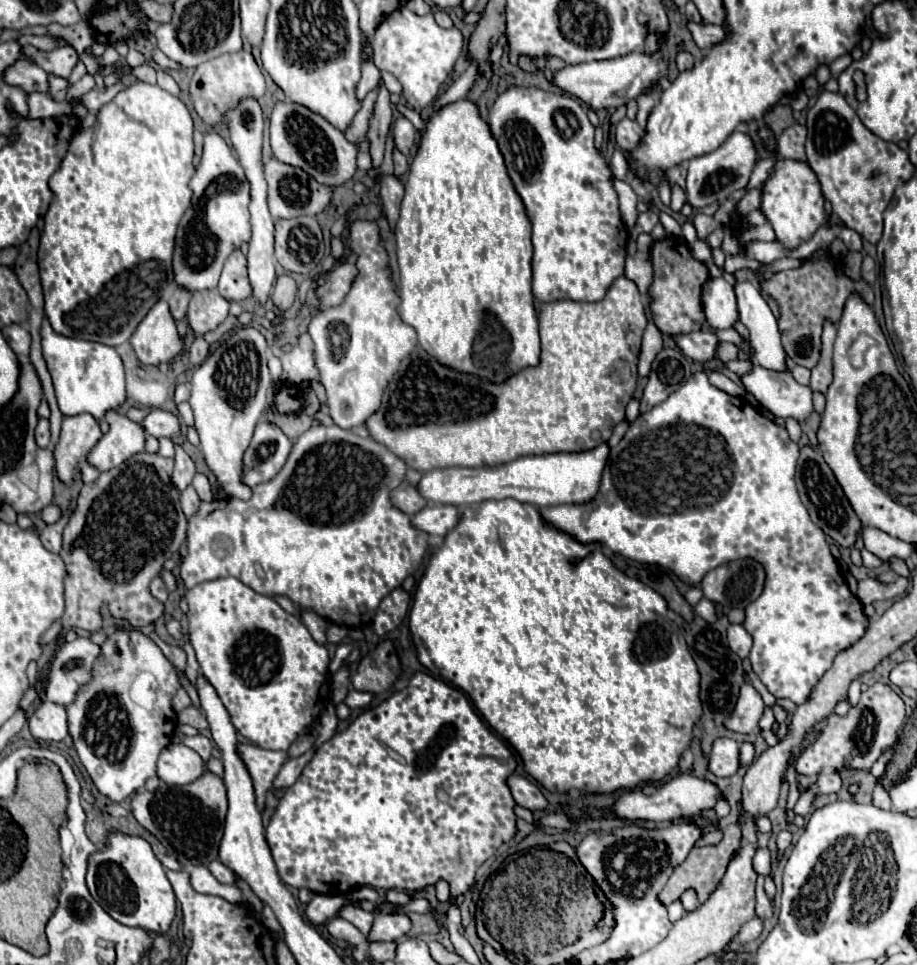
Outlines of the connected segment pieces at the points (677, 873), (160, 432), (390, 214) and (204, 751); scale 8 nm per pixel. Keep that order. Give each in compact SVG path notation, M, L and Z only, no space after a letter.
M731 824L725 828L725 834L723 834L723 840L717 844L717 846L705 846L705 848L693 848L689 852L689 856L685 858L683 864L675 866L673 874L669 876L665 888L659 892L657 900L663 904L663 906L669 906L671 902L677 902L681 898L681 894L689 888L693 888L697 892L697 900L699 904L707 902L707 898L713 894L713 890L721 884L725 872L727 872L727 866L729 862L735 858L737 850L741 846L741 830L737 824Z
M153 410L143 422L143 428L151 436L167 436L167 438L179 438L181 436L181 420L179 416L165 412L165 410Z
M381 176L379 184L381 184L381 198L385 204L387 222L393 228L399 218L399 206L403 200L403 184L395 176Z
M197 734L197 736L193 736L193 738L183 738L183 744L185 746L189 746L189 748L193 748L201 758L203 758L203 762L207 762L209 758L211 758L211 750L213 750L213 746L211 746L211 742L205 738L205 736L201 736L201 734Z

